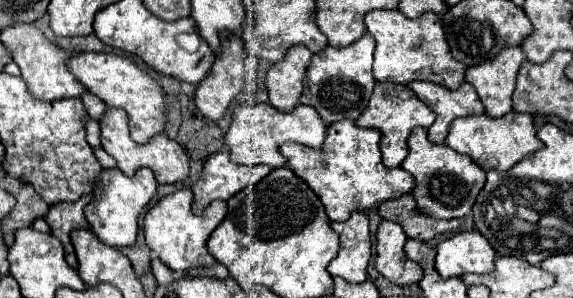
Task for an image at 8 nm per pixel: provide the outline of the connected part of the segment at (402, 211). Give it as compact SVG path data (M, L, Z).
M413 194L379 204L379 214L385 220L393 220L393 222L401 224L405 234L413 240L431 240L431 238L435 238L435 234L457 232L465 224L465 218L439 220L439 218L421 214L417 210Z

